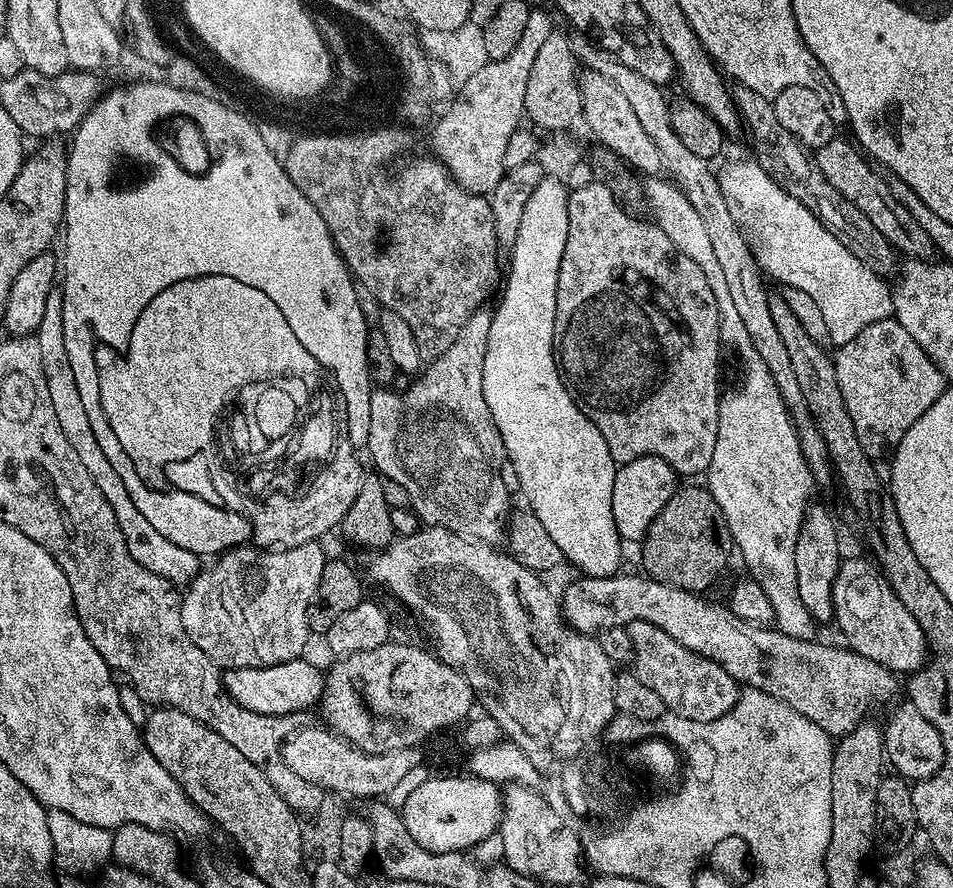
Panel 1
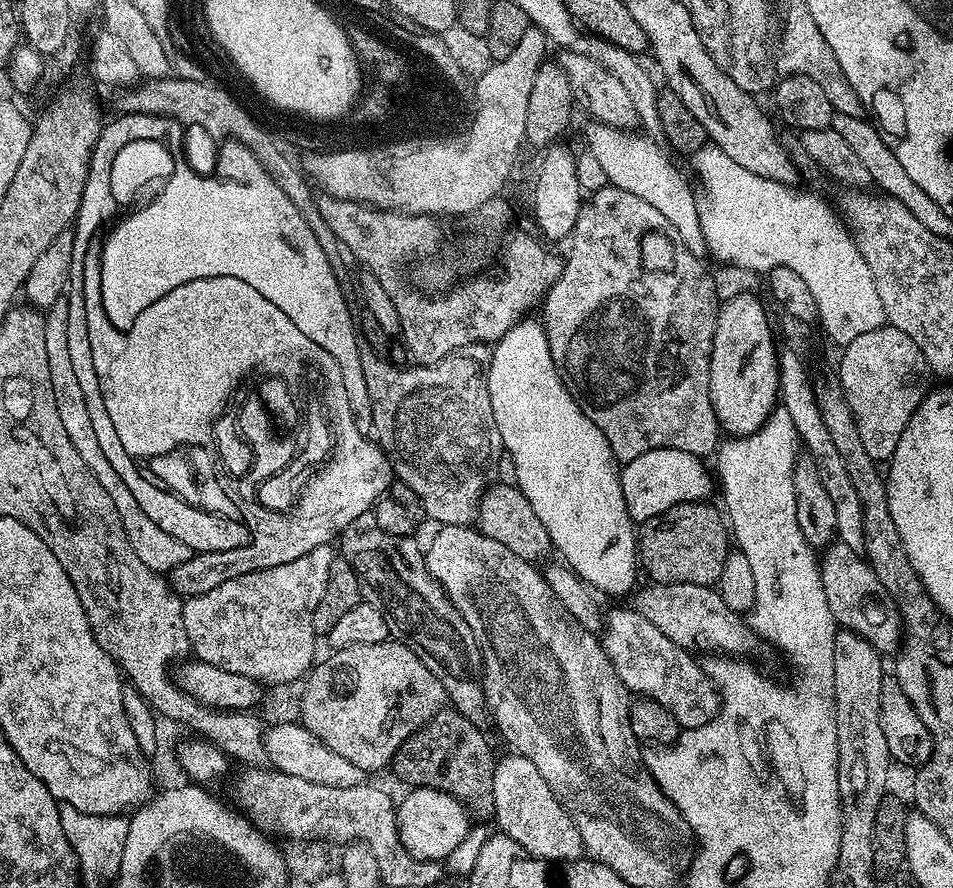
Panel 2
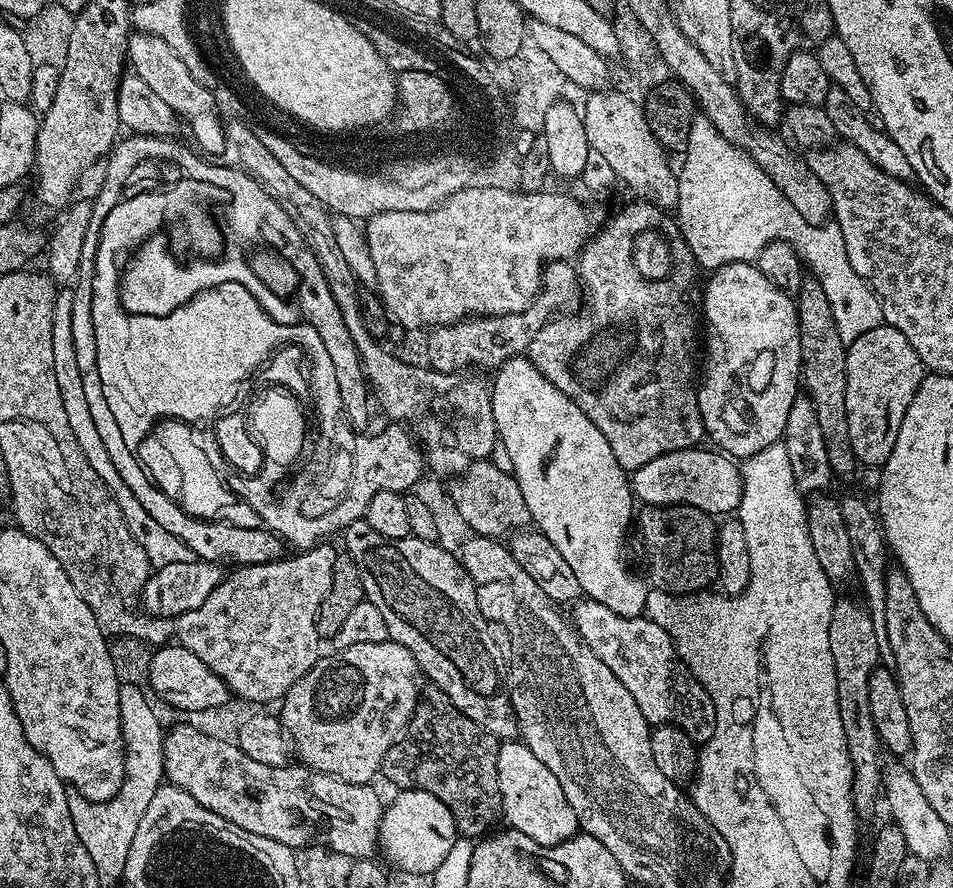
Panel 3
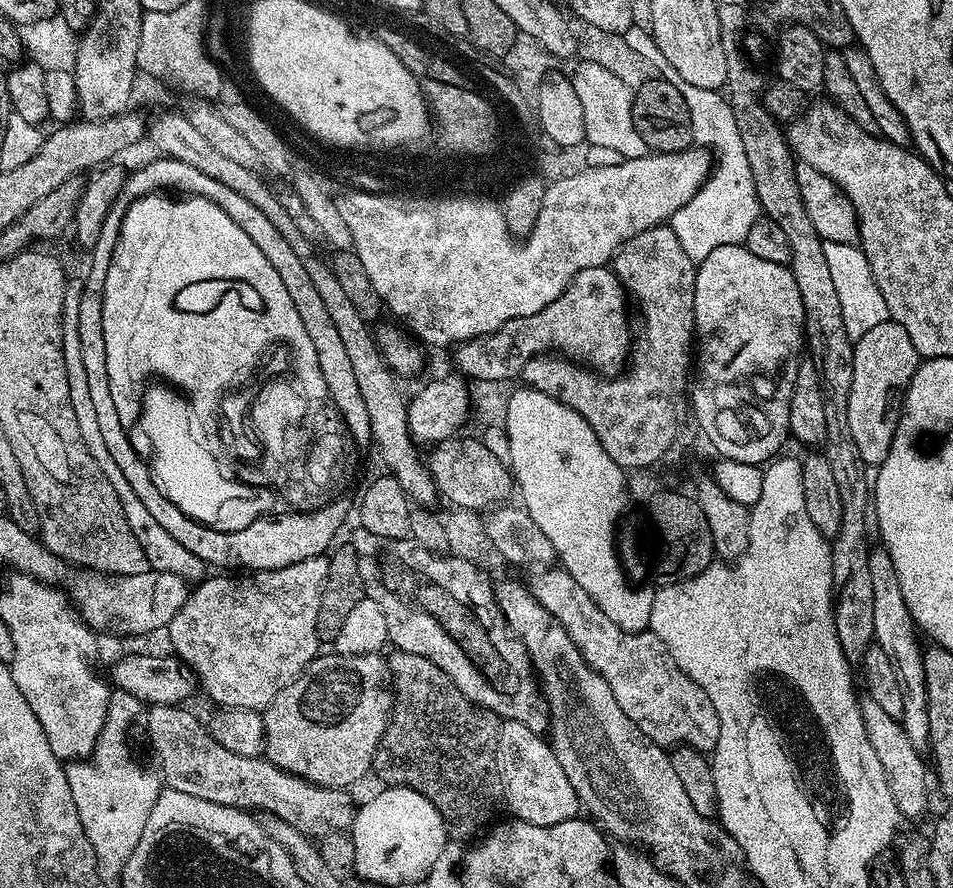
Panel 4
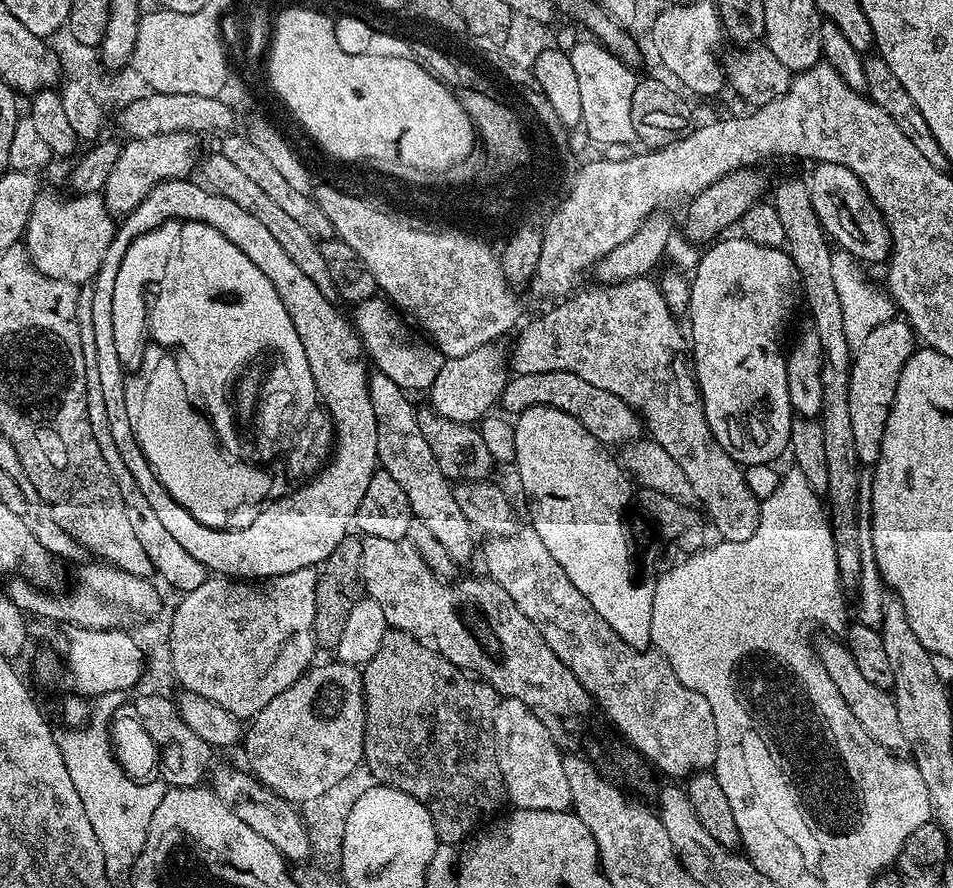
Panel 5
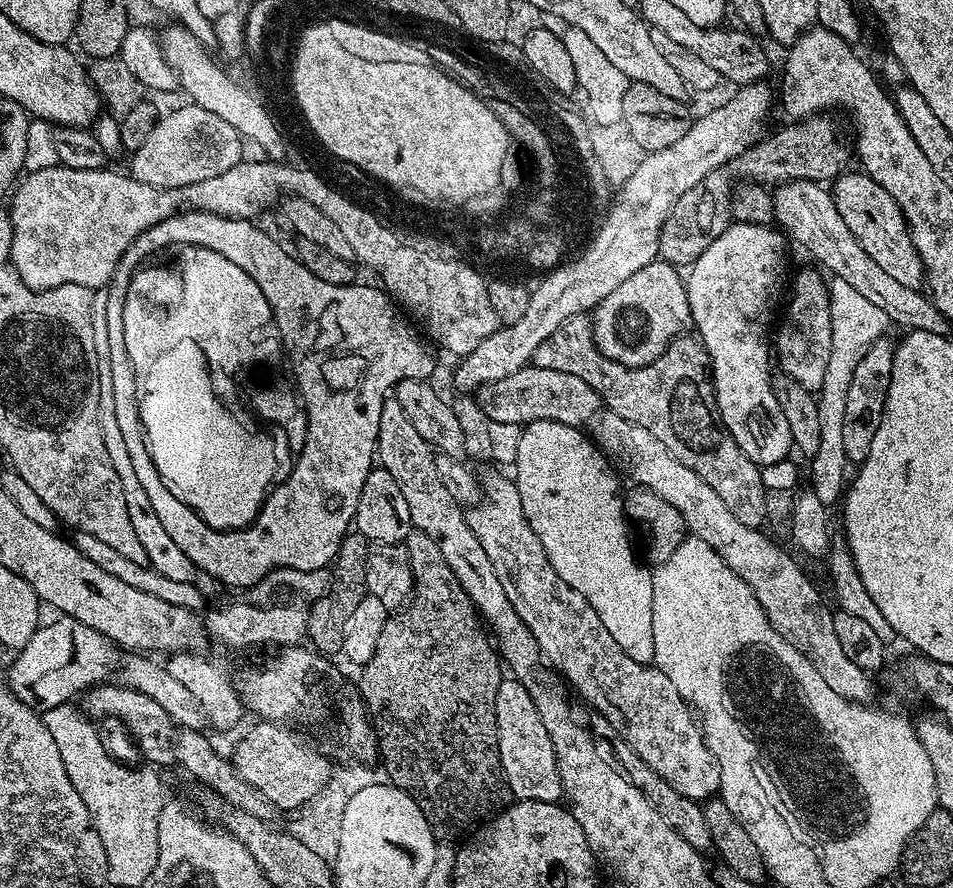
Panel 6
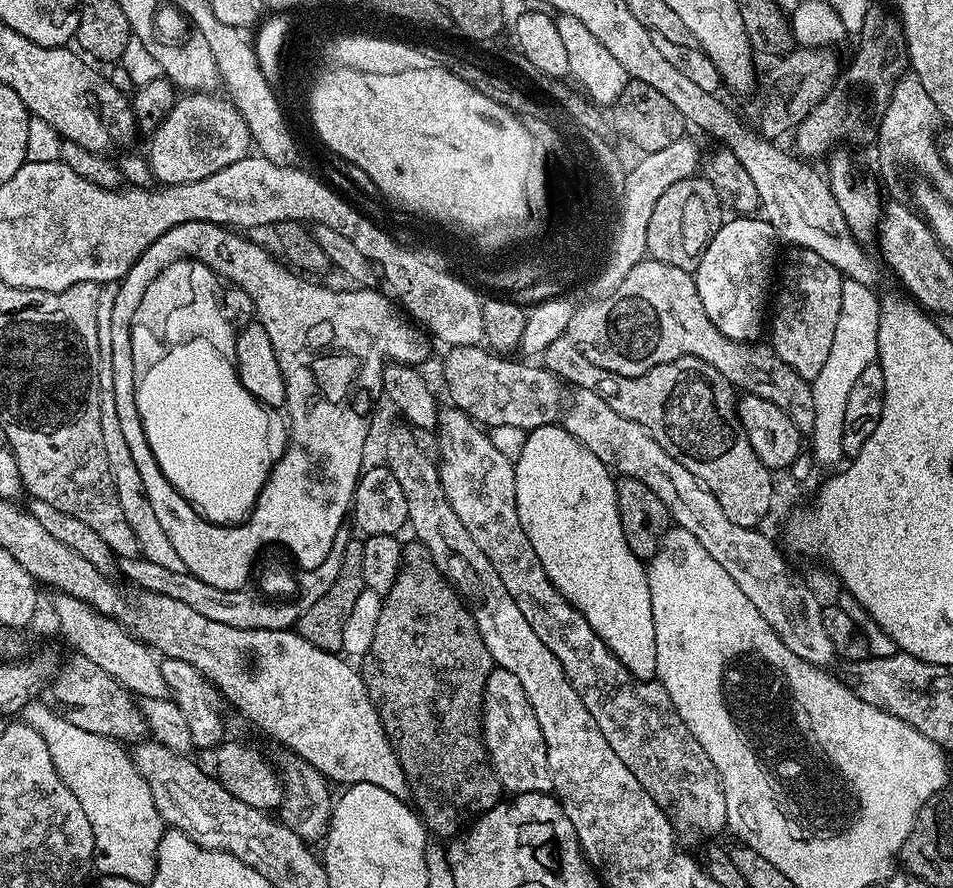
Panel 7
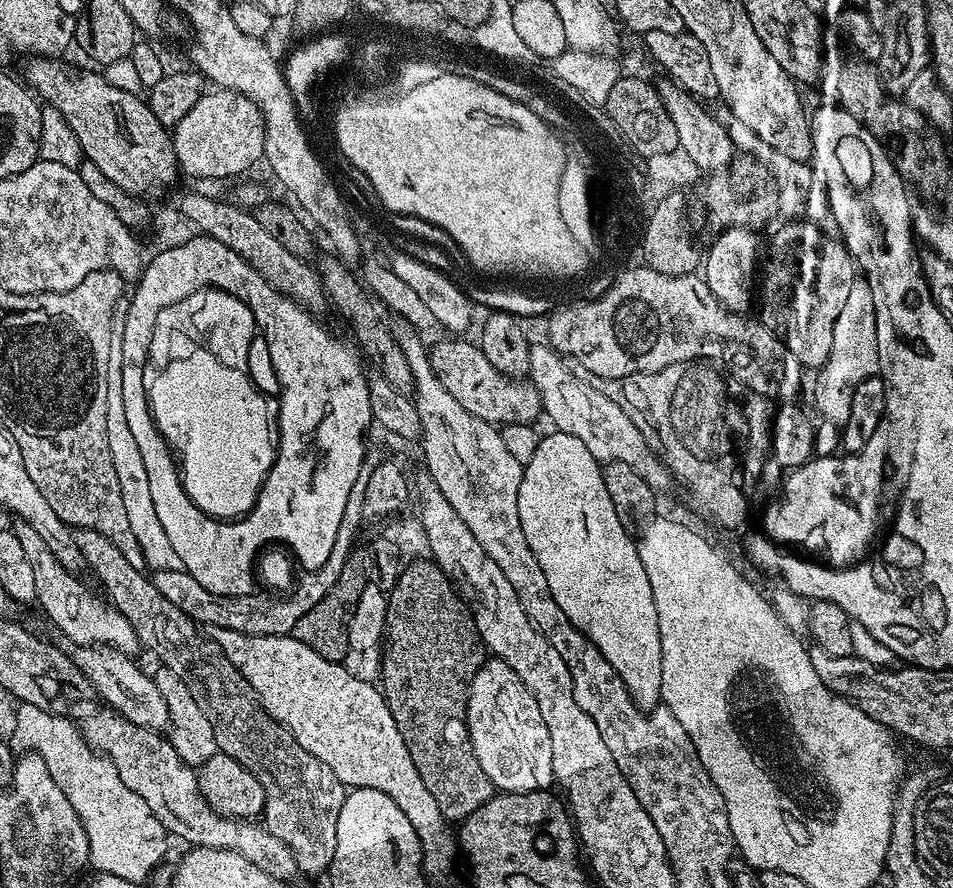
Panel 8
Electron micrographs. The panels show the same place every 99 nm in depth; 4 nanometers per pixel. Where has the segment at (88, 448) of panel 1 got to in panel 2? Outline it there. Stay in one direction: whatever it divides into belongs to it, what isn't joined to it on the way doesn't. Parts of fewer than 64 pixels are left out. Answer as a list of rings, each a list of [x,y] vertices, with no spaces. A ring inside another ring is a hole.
[[[67,295],[58,298],[54,306],[46,309],[44,321],[46,322],[46,366],[50,366],[50,386],[54,390],[54,406],[56,407],[56,418],[66,430],[66,438],[74,442],[74,450],[82,457],[82,462],[98,478],[102,490],[110,494],[114,506],[118,510],[118,518],[122,518],[122,526],[126,530],[126,538],[130,538],[130,546],[134,546],[134,554],[150,566],[150,570],[161,574],[170,574],[174,566],[182,566],[194,554],[186,542],[178,542],[178,538],[170,538],[162,526],[154,526],[150,518],[138,506],[134,494],[126,487],[126,482],[118,478],[118,470],[110,466],[110,461],[106,459],[106,454],[102,454],[102,446],[98,446],[98,437],[94,434],[94,422],[90,422],[90,409],[86,407],[86,398],[82,394],[82,382],[78,382],[78,377],[74,371],[74,366],[70,363],[70,349],[67,345],[66,326],[68,325],[68,306],[70,300]]]

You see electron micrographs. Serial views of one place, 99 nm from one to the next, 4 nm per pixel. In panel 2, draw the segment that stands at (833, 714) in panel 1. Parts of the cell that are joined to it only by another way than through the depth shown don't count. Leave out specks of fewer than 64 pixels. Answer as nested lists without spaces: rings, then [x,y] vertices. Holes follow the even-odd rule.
[[[655,582],[647,586],[649,588],[641,587],[635,593],[636,611],[641,612],[650,622],[654,622],[654,626],[658,626],[658,630],[662,630],[662,634],[666,634],[666,638],[670,638],[670,642],[674,642],[678,647],[687,648],[696,654],[712,652],[708,654],[723,654],[728,658],[748,658],[756,647],[761,647],[762,641],[756,635],[751,623],[741,613],[730,610],[730,606],[722,602],[719,591],[715,587],[706,584],[657,584]]]

